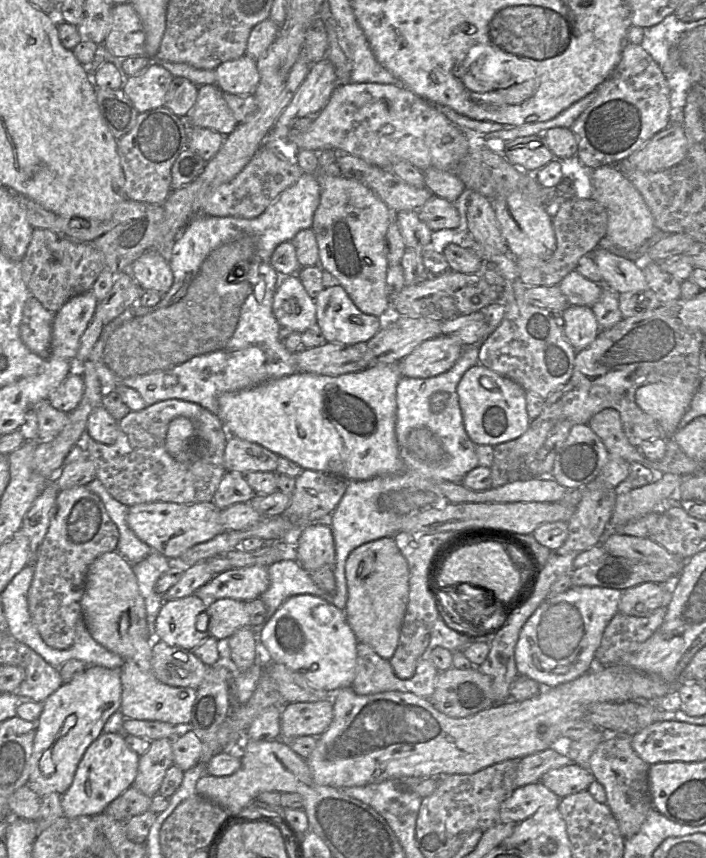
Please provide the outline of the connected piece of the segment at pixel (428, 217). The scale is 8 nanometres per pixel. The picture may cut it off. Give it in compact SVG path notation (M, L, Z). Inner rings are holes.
M432 195L430 199L416 210L432 232L441 230L462 229L462 218L454 203L446 199Z

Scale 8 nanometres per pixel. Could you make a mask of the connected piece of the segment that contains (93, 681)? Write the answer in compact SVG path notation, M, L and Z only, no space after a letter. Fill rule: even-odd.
M87 666L72 680L63 683L43 702L43 709L36 721L28 786L40 797L49 793L63 794L71 785L78 764L89 745L103 732L107 719L120 710L122 684L119 669Z

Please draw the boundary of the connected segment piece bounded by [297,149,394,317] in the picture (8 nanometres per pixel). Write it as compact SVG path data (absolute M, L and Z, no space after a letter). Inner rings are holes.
M299 149L297 163L304 173L315 175L320 186L320 203L312 223L319 249L318 265L338 281L361 312L382 316L390 308L385 237L394 213L364 183L323 173L316 151Z

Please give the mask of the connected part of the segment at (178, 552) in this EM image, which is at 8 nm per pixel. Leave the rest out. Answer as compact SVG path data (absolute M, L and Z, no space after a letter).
M212 501L200 503L150 502L129 507L127 523L135 535L168 559L180 557L190 547L211 540L226 531L221 523L221 509Z

